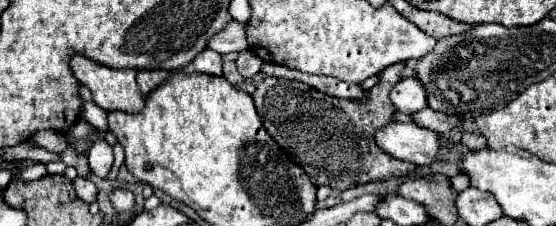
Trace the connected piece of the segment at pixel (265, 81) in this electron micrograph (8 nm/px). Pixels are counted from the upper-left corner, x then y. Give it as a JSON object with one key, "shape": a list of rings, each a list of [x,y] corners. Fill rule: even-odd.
{"shape":[[[225,62],[223,64],[223,76],[237,86],[239,90],[245,90],[251,94],[257,114],[271,134],[271,138],[297,162],[303,166],[311,182],[315,186],[331,186],[333,190],[347,190],[355,184],[371,182],[371,180],[383,180],[391,176],[401,176],[411,170],[415,170],[415,164],[395,160],[389,154],[383,154],[379,146],[375,146],[375,130],[379,126],[385,126],[391,120],[393,106],[389,104],[391,100],[387,98],[391,86],[399,82],[401,70],[405,66],[393,64],[385,72],[381,72],[381,82],[371,88],[371,96],[365,102],[351,102],[351,100],[337,100],[333,98],[331,102],[327,96],[319,94],[313,88],[305,90],[303,82],[297,80],[285,80],[285,78],[275,78],[267,76],[263,72],[245,78],[237,72],[235,62]],[[317,102],[321,102],[319,108]]]}

